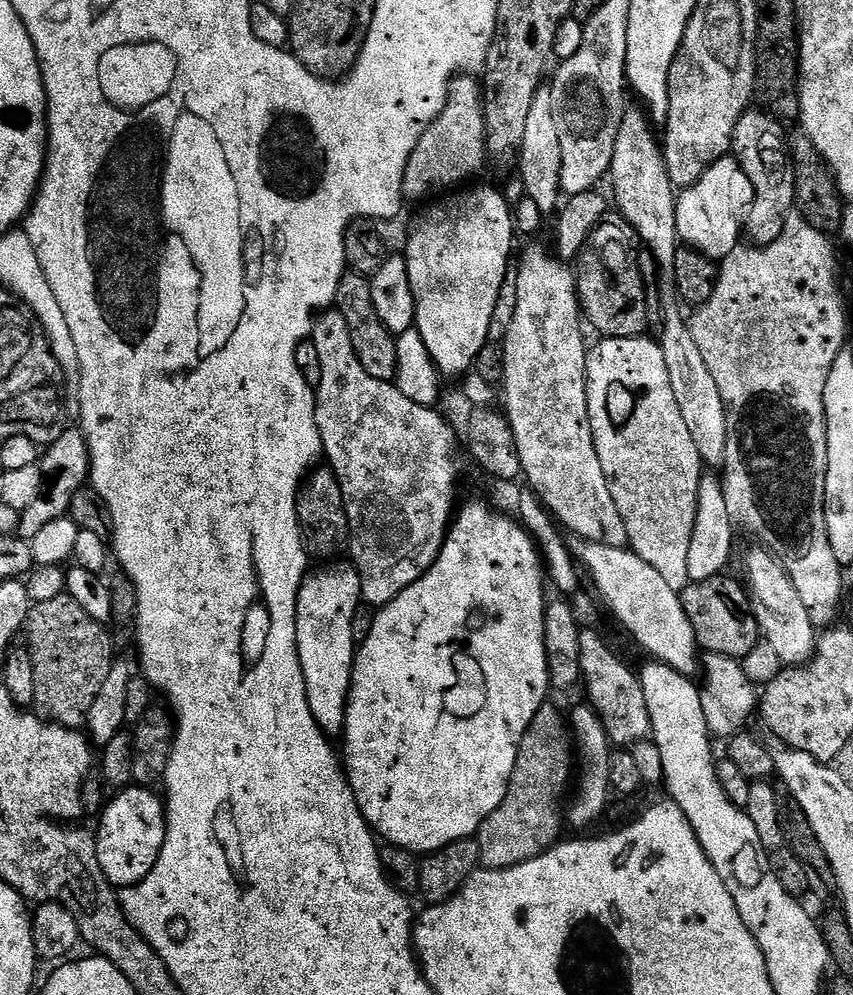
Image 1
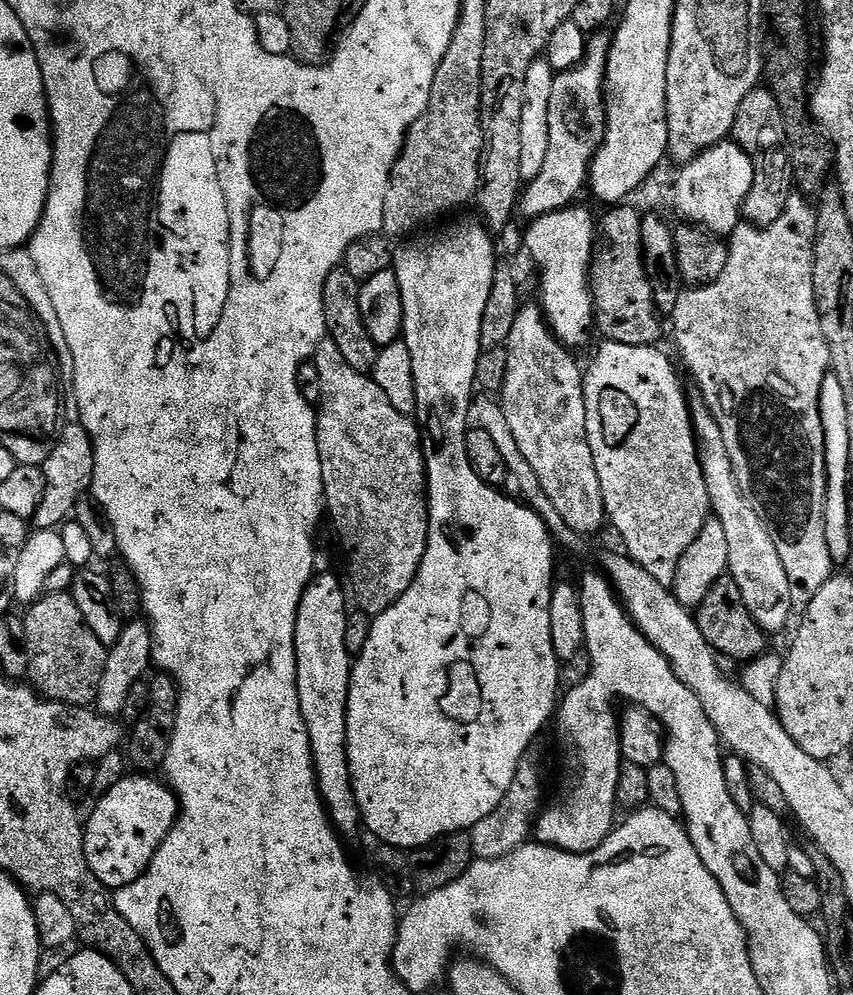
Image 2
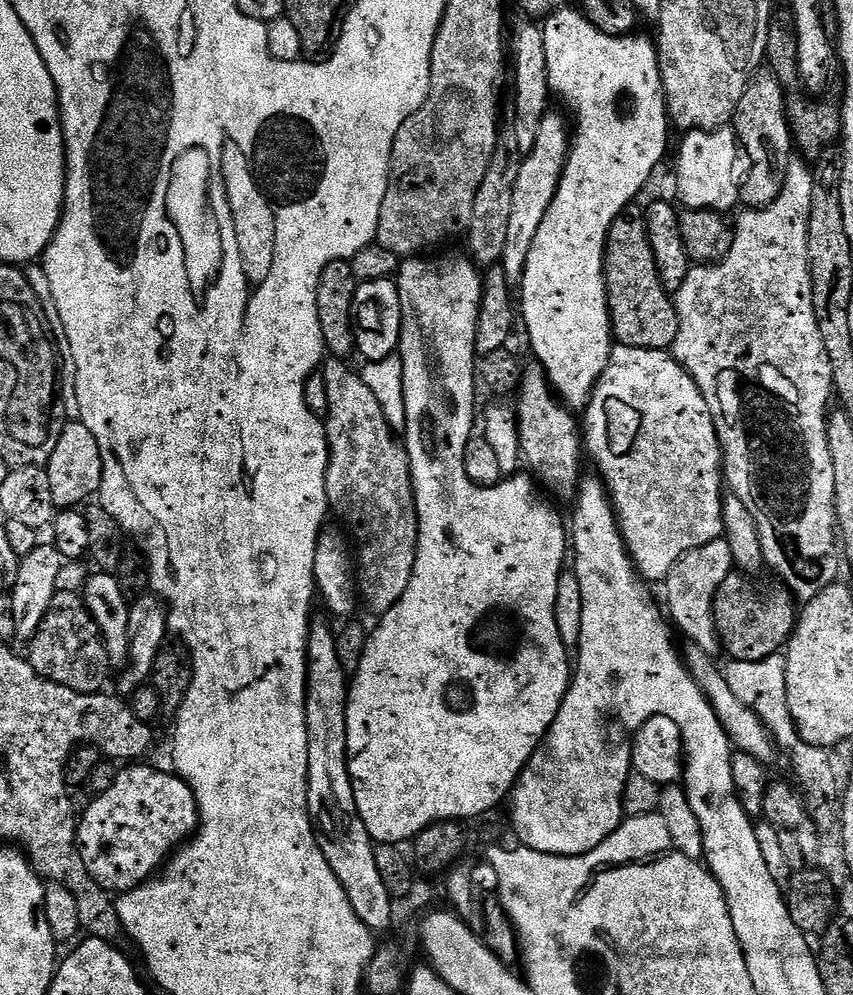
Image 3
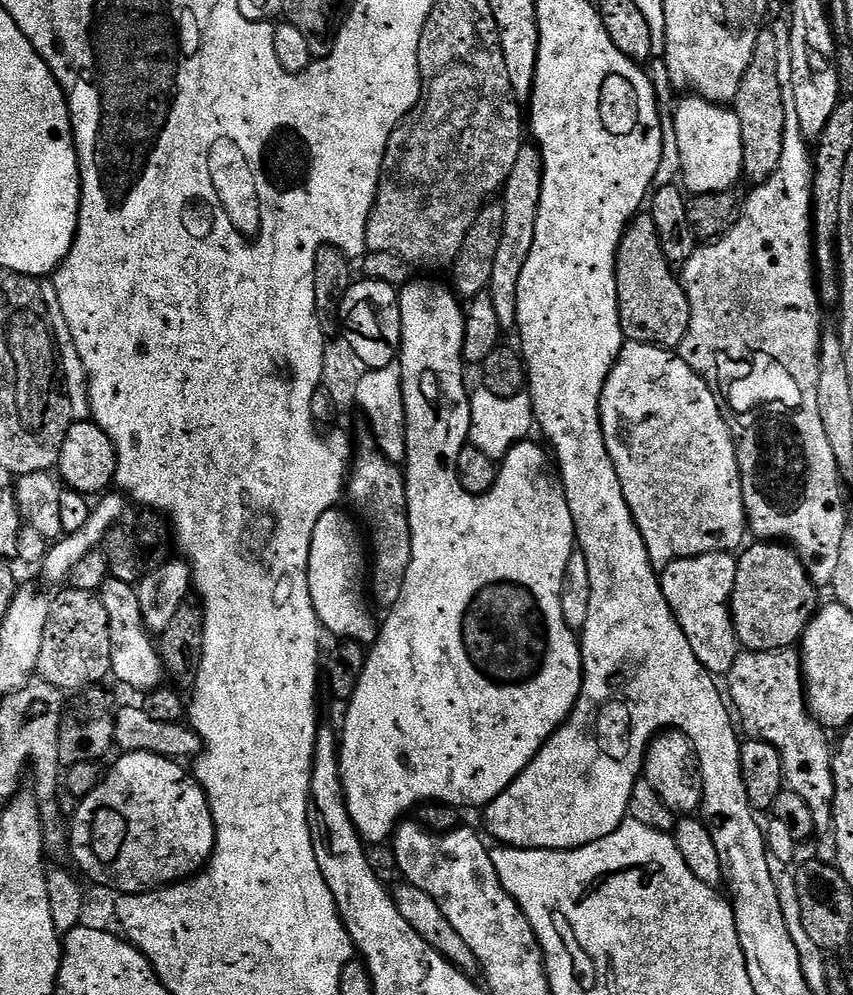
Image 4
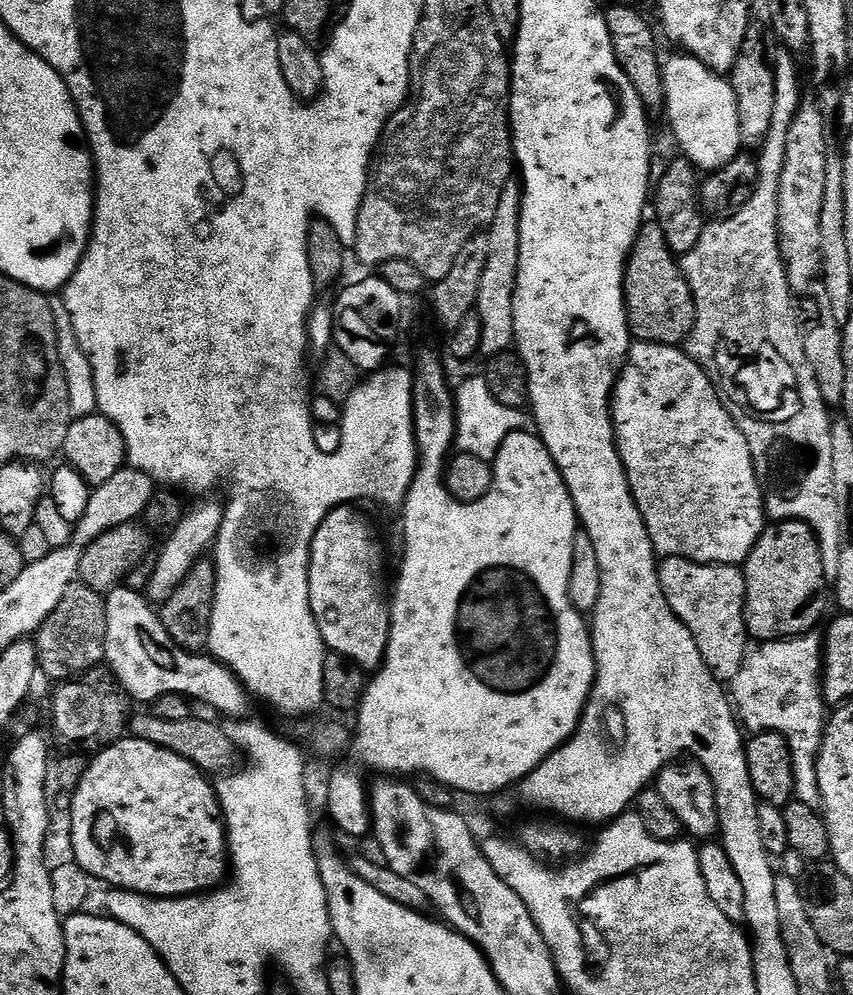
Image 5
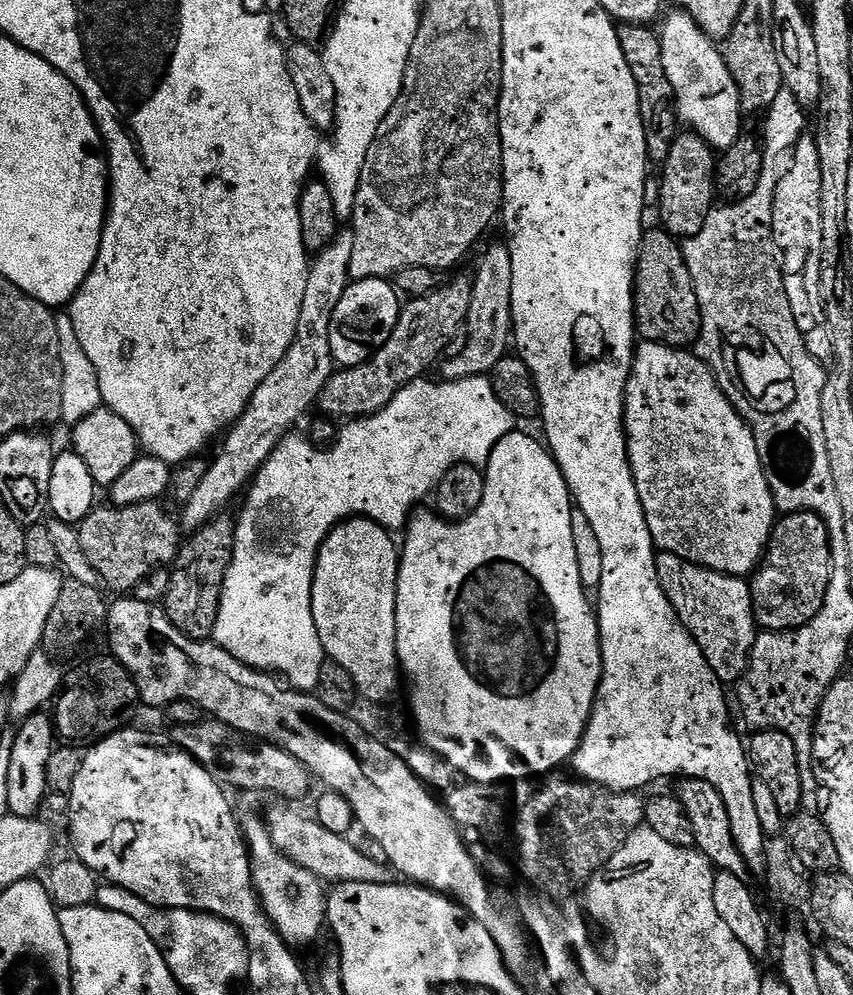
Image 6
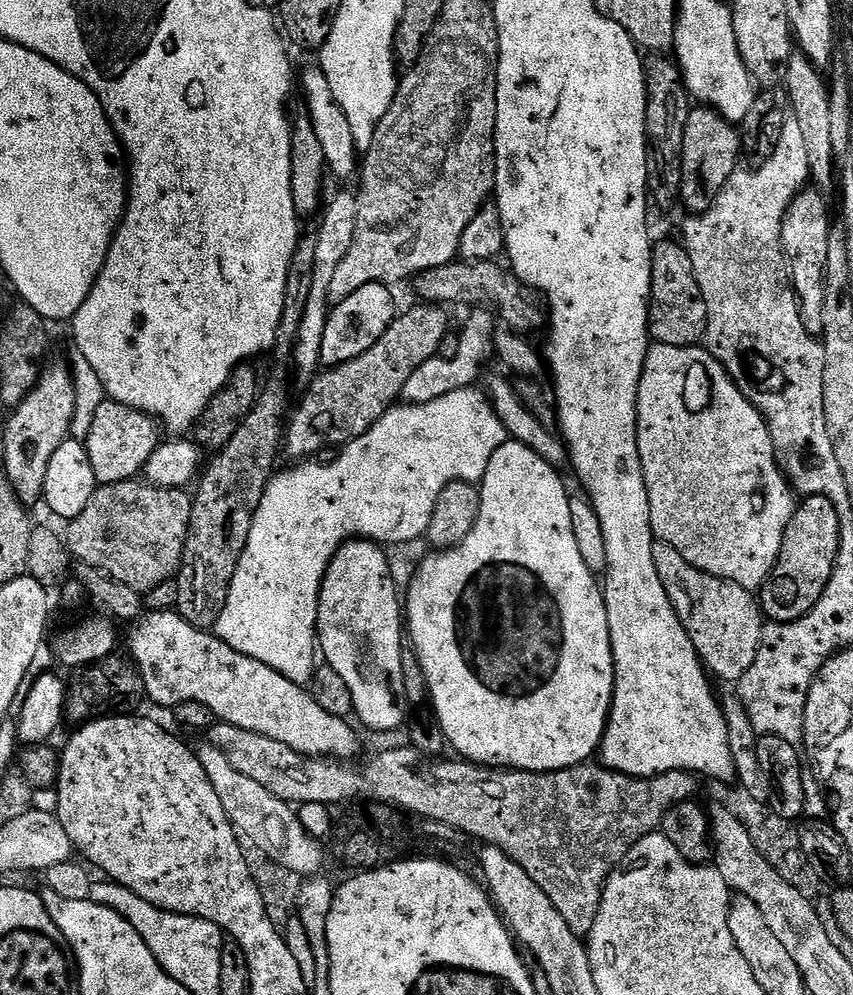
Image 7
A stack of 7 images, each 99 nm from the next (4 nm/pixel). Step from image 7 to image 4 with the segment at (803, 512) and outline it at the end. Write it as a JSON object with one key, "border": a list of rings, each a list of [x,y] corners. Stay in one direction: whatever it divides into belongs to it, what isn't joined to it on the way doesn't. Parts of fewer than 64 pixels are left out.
{"border":[[[760,542],[757,545],[757,548],[745,547],[736,562],[732,595],[736,637],[740,639],[741,649],[749,652],[791,649],[803,640],[806,626],[810,626],[816,617],[818,586],[810,578],[795,548],[783,542]]]}

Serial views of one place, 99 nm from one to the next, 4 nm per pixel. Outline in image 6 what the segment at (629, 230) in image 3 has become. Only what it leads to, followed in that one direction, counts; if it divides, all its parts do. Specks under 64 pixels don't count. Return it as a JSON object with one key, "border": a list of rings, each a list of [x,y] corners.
{"border":[[[663,227],[645,231],[640,246],[640,259],[636,261],[636,287],[634,289],[634,311],[636,330],[641,341],[650,344],[664,344],[667,348],[691,349],[700,339],[700,307],[690,270],[686,266],[681,241],[665,232]]]}

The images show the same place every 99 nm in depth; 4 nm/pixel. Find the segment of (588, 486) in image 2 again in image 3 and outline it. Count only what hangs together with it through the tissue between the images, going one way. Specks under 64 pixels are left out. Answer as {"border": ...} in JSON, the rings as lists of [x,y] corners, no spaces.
{"border":[[[529,363],[520,377],[520,387],[515,393],[514,411],[520,426],[520,450],[526,464],[533,468],[535,479],[556,492],[560,500],[571,501],[582,479],[580,472],[580,448],[582,452],[582,428],[576,425],[571,411],[556,395],[548,377],[539,364]]]}

